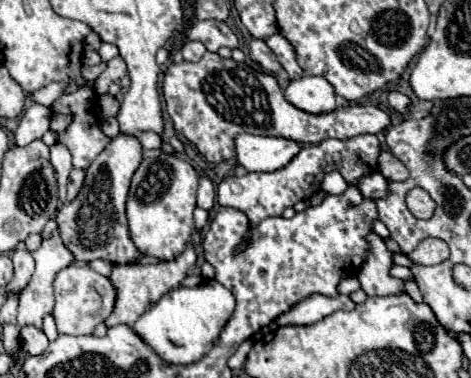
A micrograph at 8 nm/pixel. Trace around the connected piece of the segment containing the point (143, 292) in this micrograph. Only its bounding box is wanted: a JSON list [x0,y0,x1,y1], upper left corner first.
[105,245,197,327]

